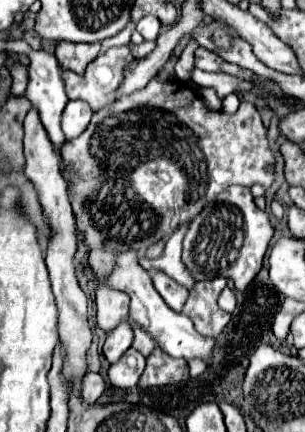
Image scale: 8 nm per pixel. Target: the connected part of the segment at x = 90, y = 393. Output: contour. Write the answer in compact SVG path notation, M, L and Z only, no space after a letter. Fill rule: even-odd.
M87 373L83 379L83 391L81 391L83 399L87 403L95 403L103 395L103 391L105 391L105 381L101 373Z

